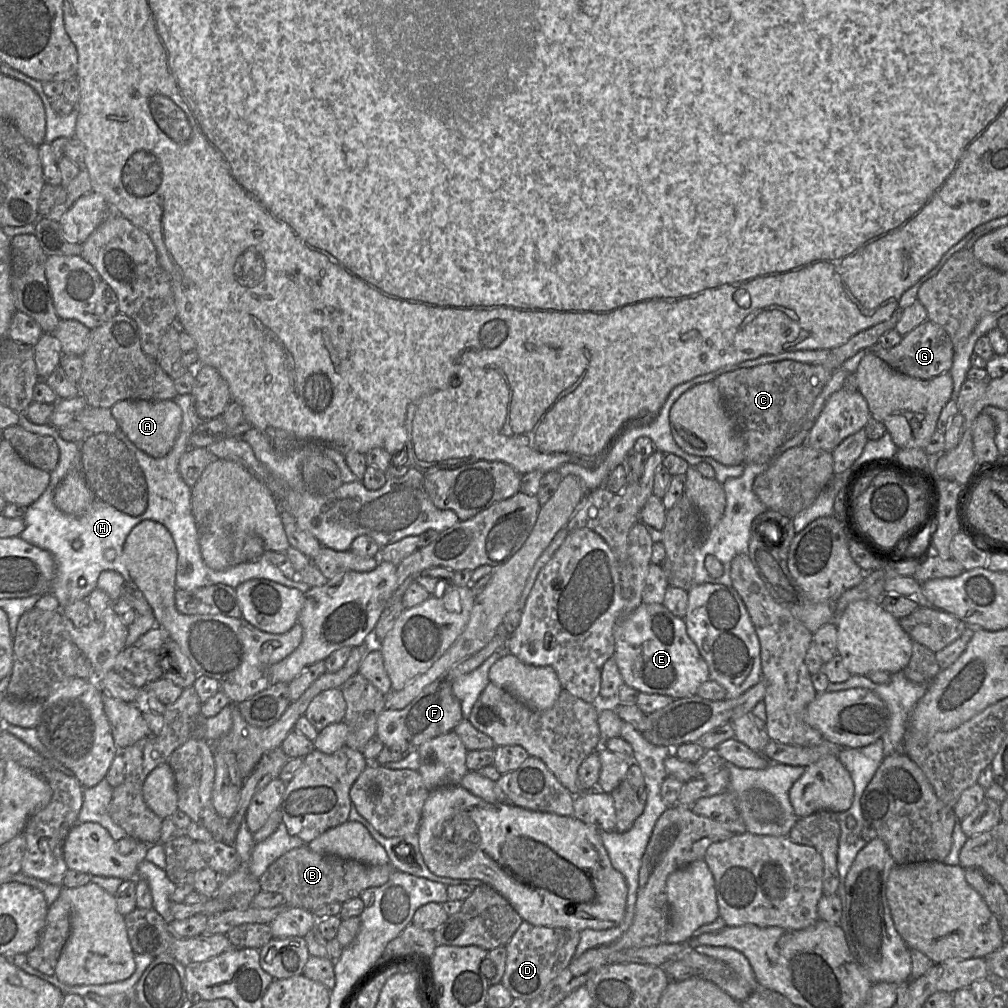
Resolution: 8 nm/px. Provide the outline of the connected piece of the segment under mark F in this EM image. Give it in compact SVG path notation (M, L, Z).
M445 675L425 686L403 709L385 708L378 716L376 729L384 746L410 752L436 736L453 731L463 715L461 703L452 691L452 681Z

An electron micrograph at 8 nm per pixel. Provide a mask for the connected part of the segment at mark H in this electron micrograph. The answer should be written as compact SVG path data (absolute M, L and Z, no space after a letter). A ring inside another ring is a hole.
M20 414L18 426L21 426L25 430L39 434L42 436L52 437L59 446L60 449L60 460L54 471L50 473L50 482L45 492L40 498L35 501L32 505L26 508L24 521L26 524L25 529L19 535L19 537L28 543L37 546L41 549L48 551L56 564L55 577L51 583L50 589L47 594L55 596L59 602L59 607L64 608L78 600L87 599L92 590L96 588L97 580L103 571L114 570L121 574L126 582L132 582L129 571L127 570L123 562L123 546L128 534L131 530L143 521L155 521L163 524L171 533L171 530L177 529L173 523L173 520L168 520L165 516L157 512L144 512L140 516L131 516L119 510L118 508L109 505L100 499L95 497L91 508L82 516L71 516L60 511L54 503L55 490L65 476L74 468L80 466L80 443L68 442L62 439L59 435L59 429L53 427L50 424L36 425L29 421L25 414ZM76 539L80 539L83 546L80 550L73 548L73 542Z

